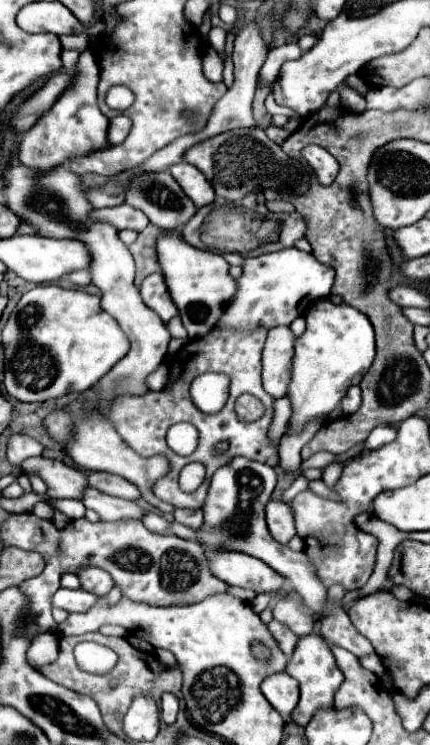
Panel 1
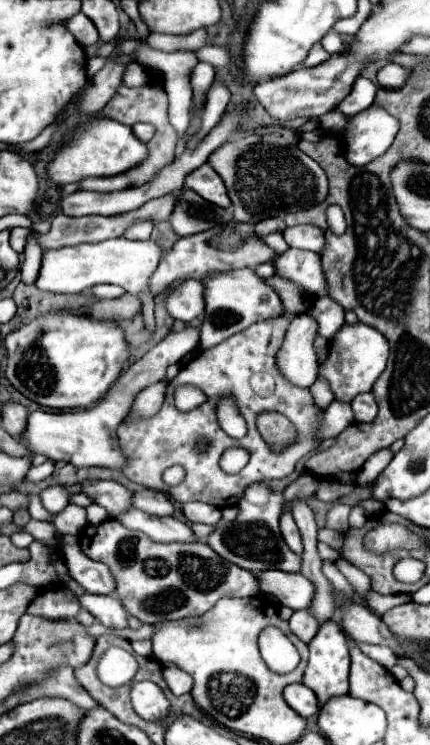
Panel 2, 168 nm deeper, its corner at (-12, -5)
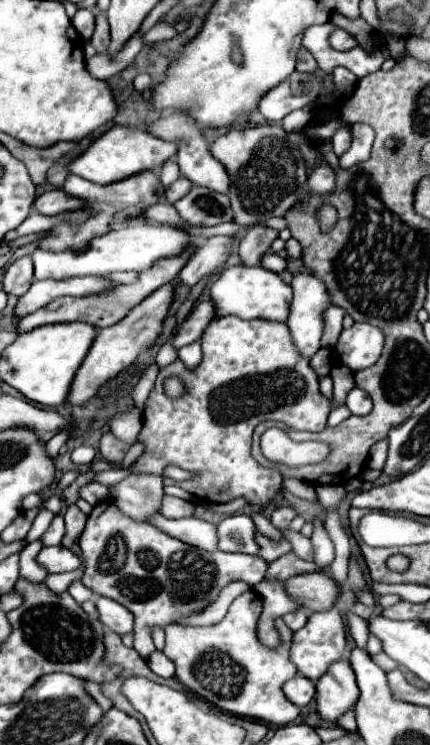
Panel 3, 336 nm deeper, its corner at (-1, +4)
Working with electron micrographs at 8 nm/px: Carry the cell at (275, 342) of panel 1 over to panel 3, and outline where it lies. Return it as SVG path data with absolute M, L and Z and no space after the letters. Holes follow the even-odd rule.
M297 273L293 279L293 301L289 307L287 327L293 335L297 351L311 359L321 347L323 333L323 309L329 307L329 297L323 281L311 273Z

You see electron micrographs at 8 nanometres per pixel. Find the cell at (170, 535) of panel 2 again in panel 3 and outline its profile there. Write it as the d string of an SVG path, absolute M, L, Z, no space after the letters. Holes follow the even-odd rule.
M153 515L149 517L149 523L155 525L157 529L161 529L163 533L185 541L193 547L199 549L207 549L207 551L215 551L217 549L217 533L215 533L215 525L207 523L203 519L197 517L181 517L181 519L167 519L163 515Z

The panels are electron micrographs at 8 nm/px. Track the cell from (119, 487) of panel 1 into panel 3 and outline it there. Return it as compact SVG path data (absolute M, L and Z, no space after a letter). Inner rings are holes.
M163 495L163 503L159 513L169 517L169 519L179 519L179 517L191 517L193 515L193 503L185 501L185 499L177 499L177 497L169 497Z

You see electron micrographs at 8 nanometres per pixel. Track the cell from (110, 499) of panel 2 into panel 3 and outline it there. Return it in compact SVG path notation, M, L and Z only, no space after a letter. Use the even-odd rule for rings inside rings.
M129 475L111 485L109 499L131 519L145 521L159 511L161 481L159 475Z

